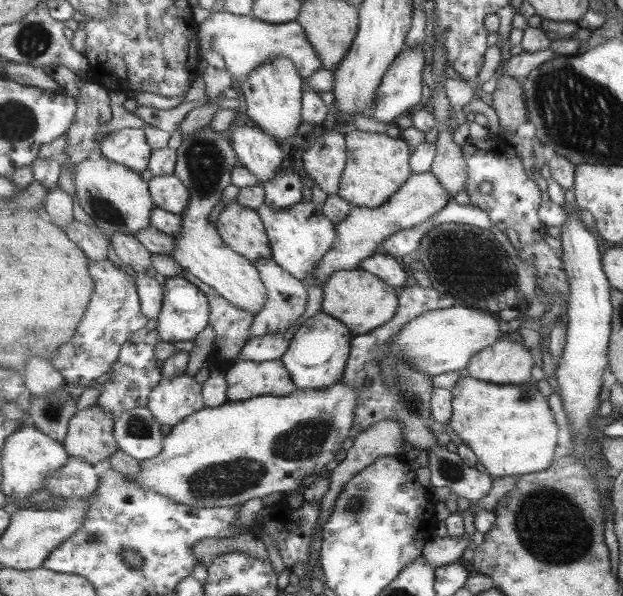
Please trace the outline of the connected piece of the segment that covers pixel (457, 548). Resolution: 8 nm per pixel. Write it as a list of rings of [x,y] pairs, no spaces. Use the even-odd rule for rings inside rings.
[[[467,533],[461,538],[435,537],[426,545],[422,556],[438,569],[448,564],[460,562],[463,552],[469,548],[471,541],[472,536]]]

